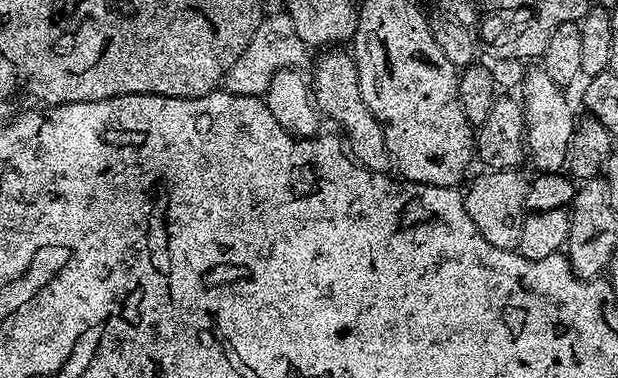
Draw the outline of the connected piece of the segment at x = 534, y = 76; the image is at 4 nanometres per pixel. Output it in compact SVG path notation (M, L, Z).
M542 68L532 70L524 78L524 129L530 143L530 162L540 172L560 172L565 169L577 132L578 118L572 115L565 87L559 86Z

